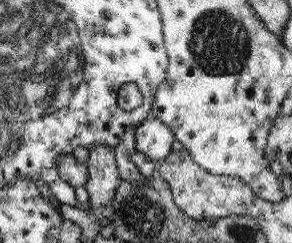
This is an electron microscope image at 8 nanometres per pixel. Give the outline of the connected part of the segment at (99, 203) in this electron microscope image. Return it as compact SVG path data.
M95 145L88 149L89 155L84 164L87 166L89 172L89 179L85 183L84 188L89 193L91 199L91 208L109 207L110 201L114 198L116 189L118 188L121 178L118 173L118 166L116 165L116 158L114 148L109 145Z

